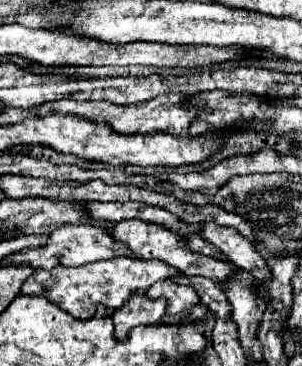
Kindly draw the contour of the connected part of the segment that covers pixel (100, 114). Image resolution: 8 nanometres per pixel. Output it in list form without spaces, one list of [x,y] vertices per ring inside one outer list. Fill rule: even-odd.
[[[166,93],[160,97],[154,97],[146,103],[134,103],[134,105],[114,105],[108,101],[75,101],[64,98],[55,102],[40,105],[36,109],[30,109],[28,115],[46,115],[46,113],[70,113],[86,117],[90,121],[106,121],[110,127],[122,135],[136,135],[136,133],[150,133],[150,131],[164,131],[170,135],[180,135],[190,127],[190,123],[196,119],[196,109],[182,109],[182,93]]]

